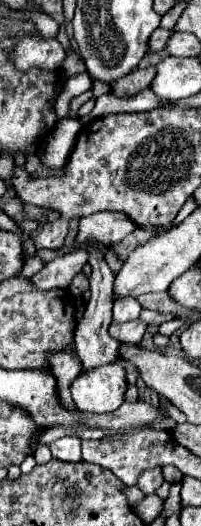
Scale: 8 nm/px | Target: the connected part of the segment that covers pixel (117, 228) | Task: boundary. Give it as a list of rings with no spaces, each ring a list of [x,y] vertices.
[[[111,211],[98,212],[97,214],[93,214],[93,216],[81,218],[77,242],[85,242],[87,236],[91,240],[107,236],[99,244],[103,244],[103,246],[109,244],[111,246],[111,244],[119,242],[123,238],[123,234],[129,234],[133,230],[135,230],[135,226],[131,224],[131,220],[127,216],[123,216],[123,213]]]

